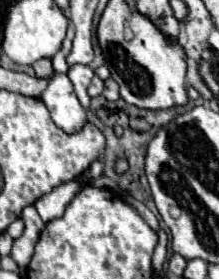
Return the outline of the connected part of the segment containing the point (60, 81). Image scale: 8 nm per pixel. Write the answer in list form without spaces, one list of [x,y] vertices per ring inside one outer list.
[[[67,74],[53,76],[41,94],[41,100],[49,108],[53,122],[65,132],[75,132],[83,126],[83,122],[87,122],[85,108],[81,106]]]

